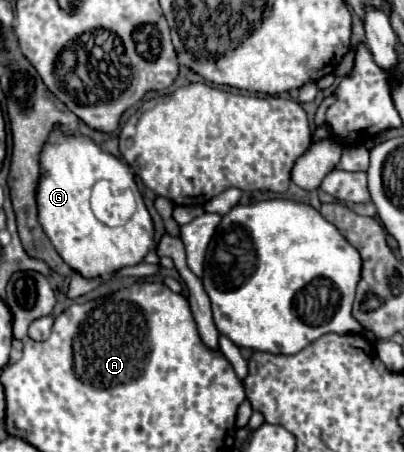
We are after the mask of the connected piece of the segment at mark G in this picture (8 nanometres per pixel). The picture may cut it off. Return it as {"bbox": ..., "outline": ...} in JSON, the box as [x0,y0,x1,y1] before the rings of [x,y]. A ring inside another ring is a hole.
{"bbox":[36,129,156,279],"outline":[[[54,129],[40,153],[40,169],[42,177],[36,191],[38,219],[58,255],[72,271],[84,279],[114,275],[122,267],[142,263],[148,251],[156,247],[152,217],[144,207],[130,167],[114,155],[104,153],[92,139],[84,135],[64,135],[60,129]],[[100,179],[110,181],[112,189],[130,189],[136,195],[138,209],[122,227],[106,227],[90,209],[90,191]]]}

